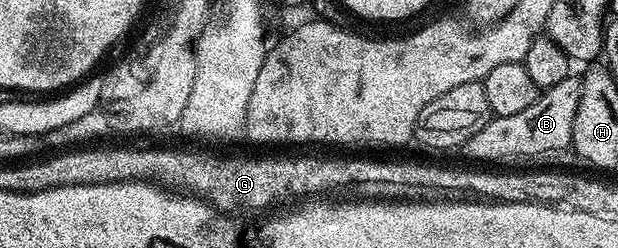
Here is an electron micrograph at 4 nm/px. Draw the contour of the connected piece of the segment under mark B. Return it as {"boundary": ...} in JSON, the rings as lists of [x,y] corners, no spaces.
{"boundary":[[[571,77],[560,85],[545,88],[528,109],[512,113],[512,117],[494,115],[464,144],[470,159],[479,159],[482,165],[498,165],[501,159],[526,159],[529,155],[546,155],[549,151],[562,151],[571,146],[572,125],[576,121],[576,109],[580,105],[581,78]]]}

